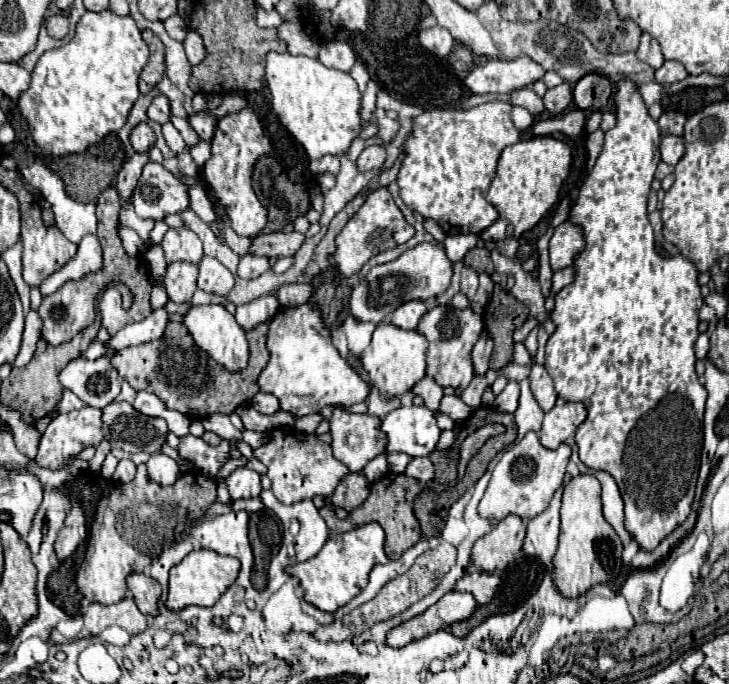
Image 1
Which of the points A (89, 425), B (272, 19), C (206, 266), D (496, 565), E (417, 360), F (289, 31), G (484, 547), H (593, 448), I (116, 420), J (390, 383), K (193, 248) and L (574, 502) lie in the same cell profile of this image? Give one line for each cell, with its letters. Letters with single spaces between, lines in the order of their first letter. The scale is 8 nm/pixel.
A
B
C
D G
E J
F
H
I
K
L

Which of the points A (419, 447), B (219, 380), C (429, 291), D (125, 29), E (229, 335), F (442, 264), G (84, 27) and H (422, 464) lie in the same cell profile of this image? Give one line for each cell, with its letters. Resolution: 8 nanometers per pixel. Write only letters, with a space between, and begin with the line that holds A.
A
B
C F
D G
E
H

